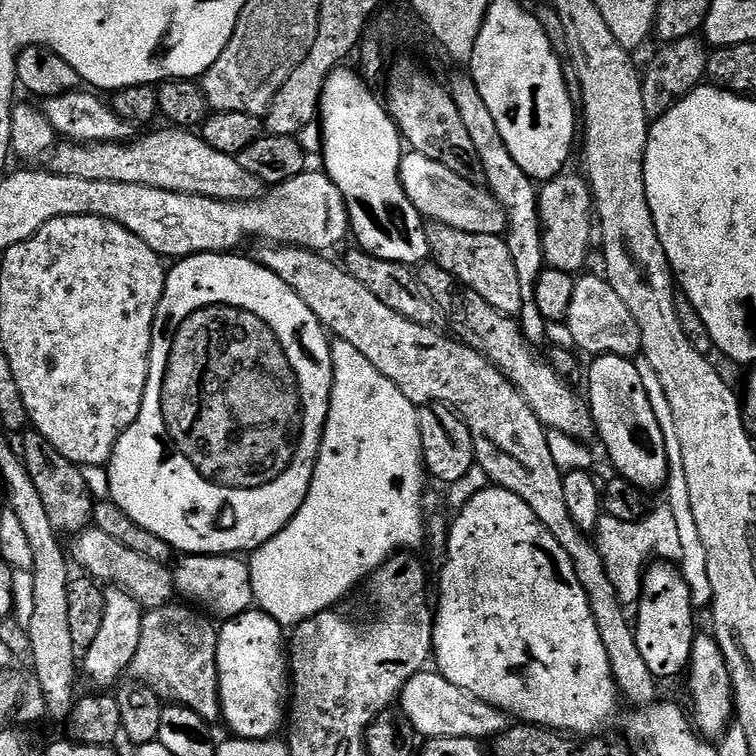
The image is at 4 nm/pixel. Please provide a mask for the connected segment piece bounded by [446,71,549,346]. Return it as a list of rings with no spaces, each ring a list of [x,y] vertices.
[[[467,71],[460,72],[452,81],[447,81],[446,87],[454,98],[454,106],[458,106],[458,114],[462,117],[462,123],[466,125],[470,139],[474,141],[474,150],[478,150],[478,159],[482,161],[484,184],[508,216],[506,239],[510,246],[510,258],[514,258],[514,267],[517,268],[518,278],[522,282],[524,305],[518,317],[520,329],[529,344],[543,345],[546,341],[546,326],[549,321],[542,318],[534,298],[536,283],[546,267],[542,220],[540,224],[542,209],[537,181],[530,179],[522,170],[522,166],[518,166],[518,162],[510,158],[510,150],[506,150],[506,142],[502,142],[502,134],[498,134],[498,125],[494,122],[486,101],[482,99],[482,94],[478,94],[478,86],[474,86],[472,75]]]

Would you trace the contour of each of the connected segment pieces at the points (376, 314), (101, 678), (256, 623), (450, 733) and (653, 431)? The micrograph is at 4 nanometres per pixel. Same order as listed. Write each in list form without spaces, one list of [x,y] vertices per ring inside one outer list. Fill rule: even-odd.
[[[270,243],[257,248],[260,249],[254,253],[256,263],[278,274],[278,278],[282,278],[282,282],[286,282],[286,286],[290,286],[290,290],[294,290],[310,310],[314,310],[329,333],[350,342],[350,346],[357,348],[358,354],[363,354],[370,366],[390,378],[390,382],[394,382],[394,386],[398,386],[398,390],[402,390],[413,404],[447,404],[464,419],[474,438],[477,465],[486,470],[489,481],[497,488],[510,490],[510,494],[518,494],[518,498],[538,514],[538,522],[558,538],[558,546],[566,550],[574,566],[574,574],[578,574],[578,582],[582,582],[582,590],[586,590],[600,641],[602,646],[606,646],[612,677],[621,697],[627,703],[629,700],[632,706],[657,703],[658,681],[654,674],[650,674],[638,651],[629,613],[628,616],[624,613],[627,612],[625,605],[620,604],[618,594],[614,594],[610,574],[606,574],[604,559],[593,539],[580,529],[574,518],[570,518],[566,497],[562,495],[564,473],[554,462],[554,454],[550,454],[548,432],[519,390],[473,348],[451,335],[443,336],[436,328],[427,328],[402,318],[402,314],[390,310],[390,306],[382,306],[382,302],[378,302],[378,298],[374,298],[358,278],[350,275],[347,267],[340,265],[339,268],[334,261],[327,260],[327,255],[312,252],[309,248]]]
[[[115,586],[109,587],[105,591],[102,627],[94,637],[94,642],[90,642],[90,646],[82,656],[83,675],[85,672],[100,687],[97,689],[108,690],[121,683],[120,675],[131,669],[134,654],[138,654],[138,642],[142,638],[142,626],[145,623],[145,609],[141,608],[130,593]]]
[[[249,610],[225,619],[218,631],[218,686],[220,715],[233,737],[241,740],[270,740],[285,727],[286,709],[290,704],[290,656],[286,651],[285,629],[265,612]]]
[[[436,670],[414,674],[400,691],[399,704],[399,711],[424,738],[474,738],[484,742],[499,736],[510,726],[508,713],[482,702],[482,698],[474,698],[474,694],[462,690],[462,686],[454,686],[454,682]]]
[[[597,356],[591,363],[586,403],[596,424],[596,436],[608,451],[609,462],[620,471],[617,473],[623,479],[645,493],[663,489],[670,477],[666,442],[662,438],[662,426],[658,426],[658,418],[654,418],[650,398],[646,398],[646,386],[642,386],[636,360],[627,356]]]

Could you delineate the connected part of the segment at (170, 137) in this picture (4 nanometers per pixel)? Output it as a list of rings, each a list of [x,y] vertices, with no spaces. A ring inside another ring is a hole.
[[[163,126],[150,136],[133,138],[123,144],[57,143],[51,153],[51,171],[70,178],[90,178],[94,182],[126,182],[150,186],[167,192],[190,194],[215,200],[256,200],[265,191],[265,184],[236,161],[208,146],[200,134],[175,126]]]

